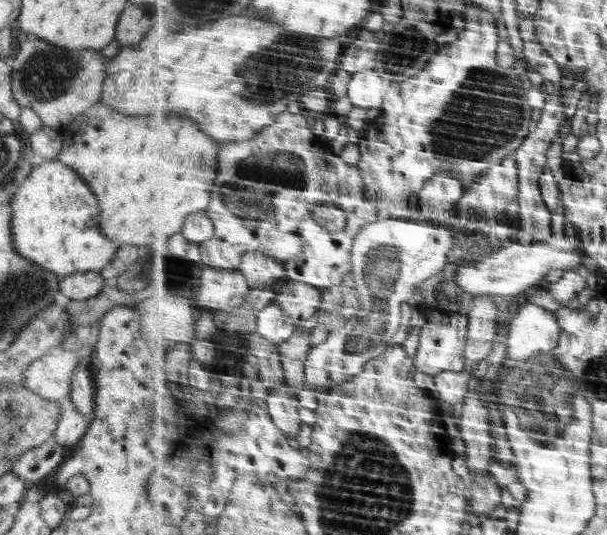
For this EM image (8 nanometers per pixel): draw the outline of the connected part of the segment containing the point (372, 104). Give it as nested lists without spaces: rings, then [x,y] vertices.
[[[363,71],[353,75],[349,96],[353,104],[371,112],[382,109],[389,84],[377,71]]]

